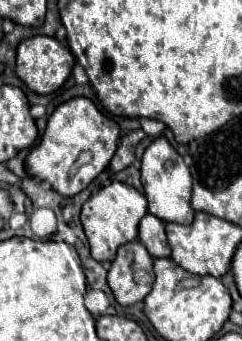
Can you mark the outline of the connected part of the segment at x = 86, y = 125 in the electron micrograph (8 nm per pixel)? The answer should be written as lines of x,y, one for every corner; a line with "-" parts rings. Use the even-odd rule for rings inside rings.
72,98
64,104
60,104
54,110
54,114
48,118
48,126
46,126
46,132
44,132
40,144
34,146
26,158
26,172
30,168
30,172
28,172
30,176
36,176
36,178
48,182
62,196
76,196
110,164
110,160
116,152
118,136
120,136
118,124
112,118
104,116
94,106
92,100
-
84,150
92,152
92,162
82,166
78,170
78,174
72,176
70,170
72,170
74,162
78,160
80,152
84,152

